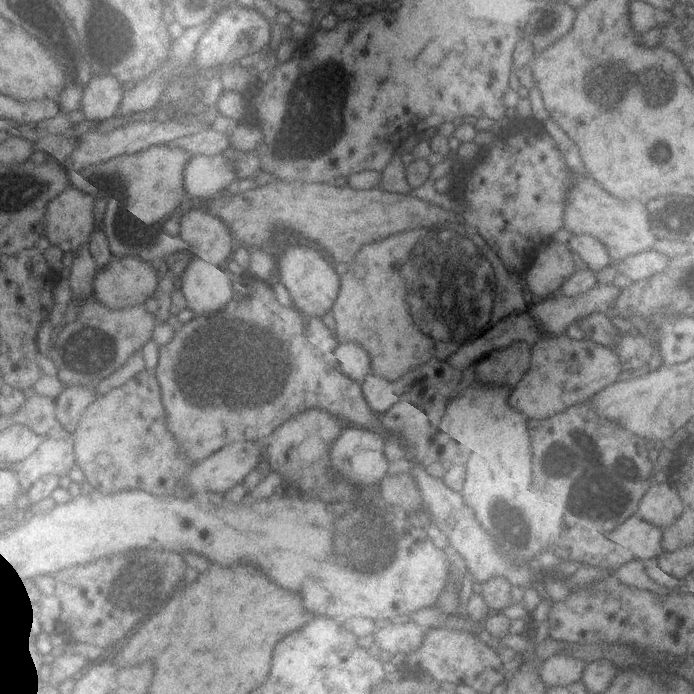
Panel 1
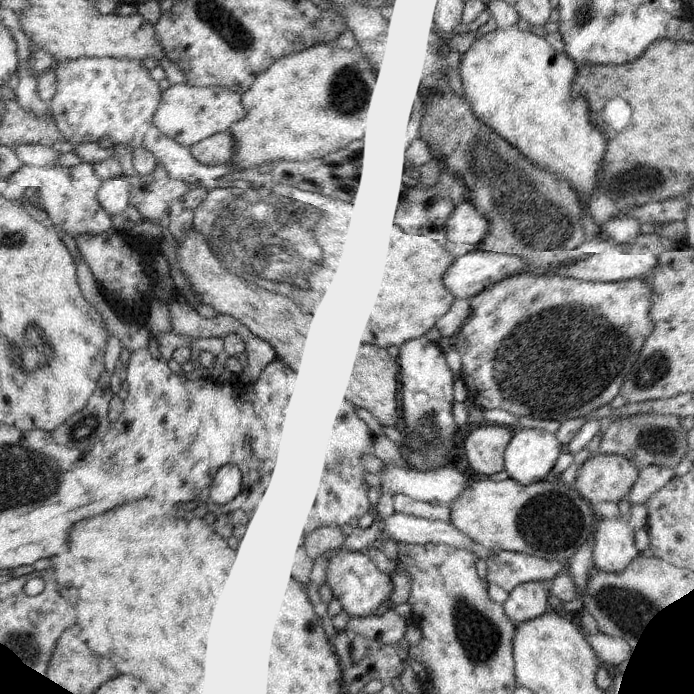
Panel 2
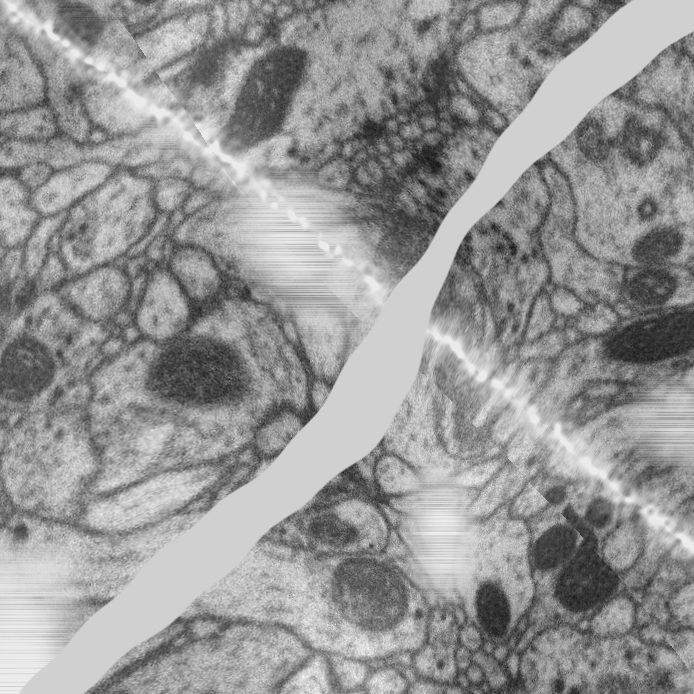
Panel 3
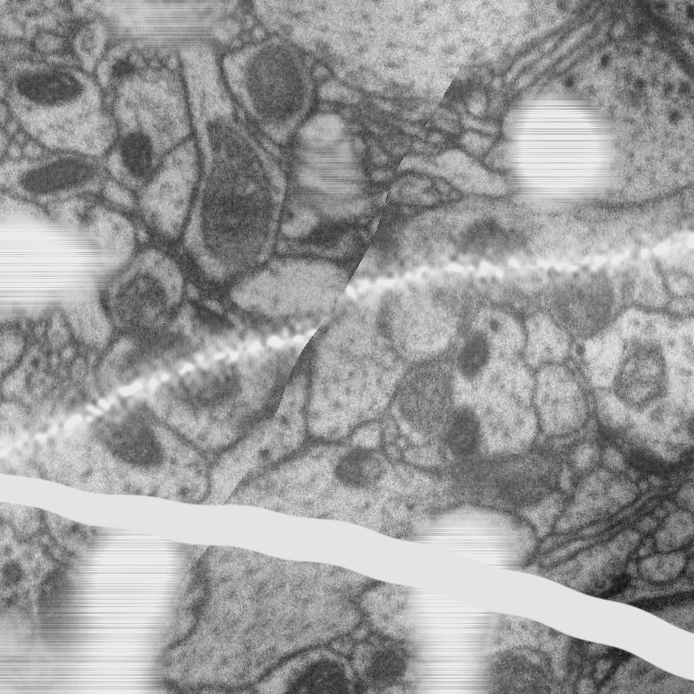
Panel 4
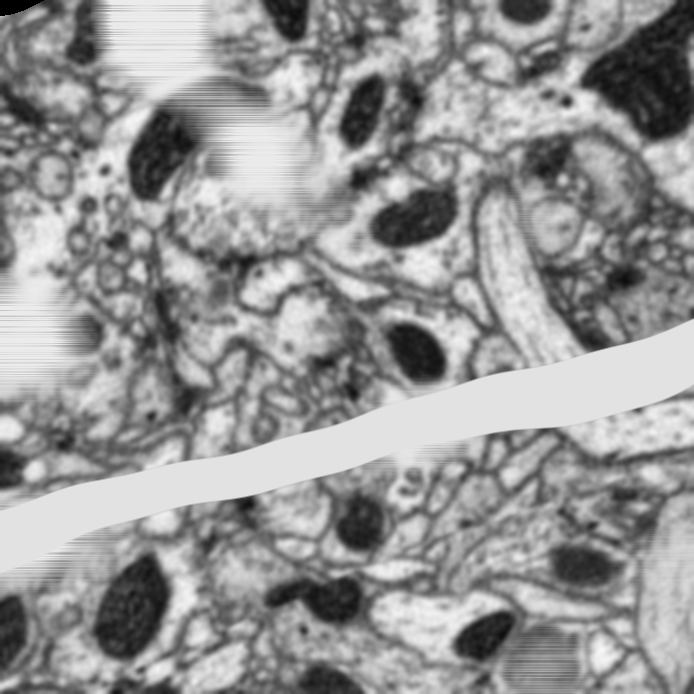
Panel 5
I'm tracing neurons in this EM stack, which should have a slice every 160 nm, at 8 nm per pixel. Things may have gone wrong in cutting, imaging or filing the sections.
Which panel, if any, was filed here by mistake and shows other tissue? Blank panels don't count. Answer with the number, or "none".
5

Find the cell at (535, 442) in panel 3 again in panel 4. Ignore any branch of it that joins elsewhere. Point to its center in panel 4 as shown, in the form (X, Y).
(562, 408)

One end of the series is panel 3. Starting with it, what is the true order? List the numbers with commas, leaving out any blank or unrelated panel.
3, 1, 2, 4

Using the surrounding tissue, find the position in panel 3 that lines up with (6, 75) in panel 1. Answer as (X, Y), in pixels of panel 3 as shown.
(4, 96)

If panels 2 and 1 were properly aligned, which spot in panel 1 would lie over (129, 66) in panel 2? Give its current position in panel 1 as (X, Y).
(648, 384)

